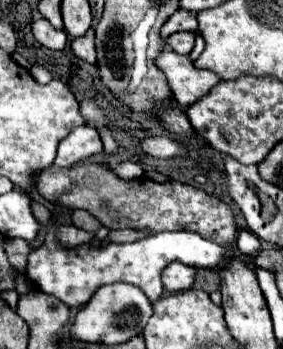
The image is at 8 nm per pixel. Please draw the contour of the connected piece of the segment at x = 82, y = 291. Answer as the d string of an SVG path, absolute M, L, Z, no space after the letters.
M50 220L46 226L46 238L42 246L32 250L28 256L26 276L42 292L56 296L60 302L68 304L70 308L84 306L100 286L110 282L134 284L142 288L142 292L148 296L150 302L156 302L162 296L160 274L170 262L180 260L194 268L216 268L224 258L224 248L220 244L202 238L198 232L188 232L188 230L160 232L144 240L126 242L126 244L110 242L105 247L82 244L76 248L62 246L56 238L56 230L58 226L54 224L54 220Z

